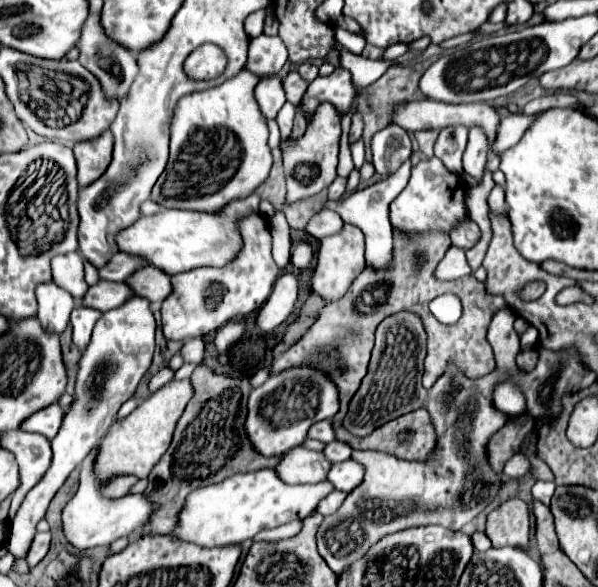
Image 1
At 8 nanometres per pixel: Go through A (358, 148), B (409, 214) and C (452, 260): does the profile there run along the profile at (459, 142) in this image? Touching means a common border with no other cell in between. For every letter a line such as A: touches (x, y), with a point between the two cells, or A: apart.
A: apart
B: touches (445, 166)
C: apart

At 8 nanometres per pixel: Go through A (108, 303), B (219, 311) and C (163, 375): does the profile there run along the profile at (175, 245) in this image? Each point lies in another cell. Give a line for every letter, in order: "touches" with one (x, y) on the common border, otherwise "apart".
A: apart
B: touches (231, 259)
C: apart

